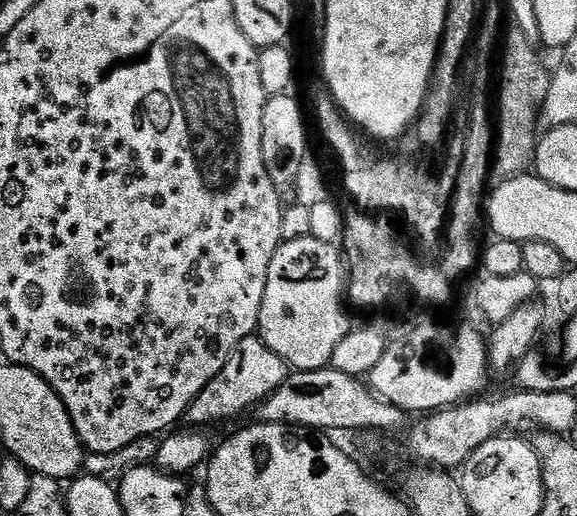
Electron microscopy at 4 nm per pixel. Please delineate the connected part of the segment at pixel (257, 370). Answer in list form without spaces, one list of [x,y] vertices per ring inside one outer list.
[[[245,337],[240,339],[240,343],[230,353],[228,363],[220,367],[220,375],[196,395],[196,399],[191,403],[186,411],[185,420],[194,427],[210,427],[206,425],[218,425],[221,421],[230,421],[233,417],[238,417],[241,413],[253,410],[262,404],[276,387],[280,387],[286,382],[292,370],[272,347],[268,347],[261,337]]]

